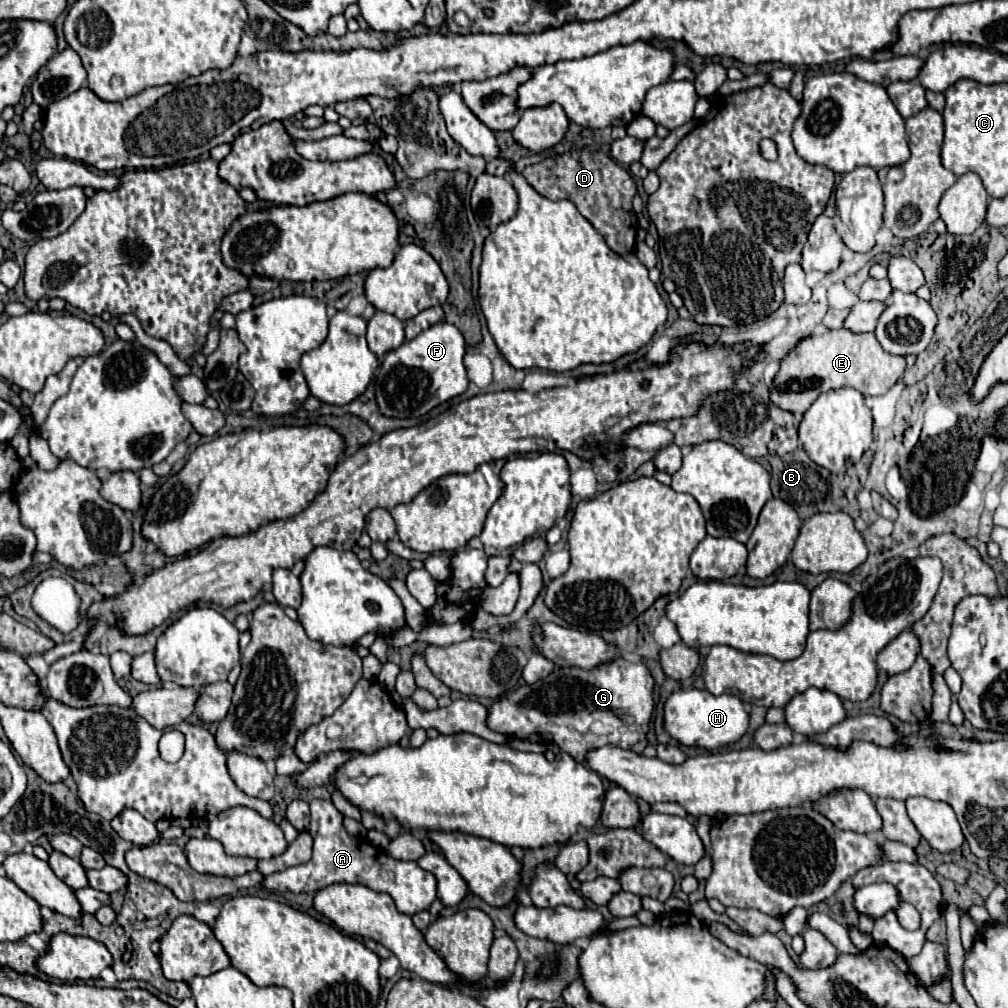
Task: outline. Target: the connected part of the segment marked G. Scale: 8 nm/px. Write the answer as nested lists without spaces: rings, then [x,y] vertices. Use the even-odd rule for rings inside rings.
[[[616,658],[592,670],[576,666],[560,668],[500,698],[488,714],[488,726],[528,742],[554,742],[576,762],[586,764],[586,754],[594,748],[614,744],[626,750],[646,736],[654,710],[652,692],[654,678],[642,662],[634,664]]]

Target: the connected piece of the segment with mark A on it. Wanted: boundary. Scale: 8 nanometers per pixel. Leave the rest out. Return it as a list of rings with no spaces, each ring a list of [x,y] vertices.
[[[312,800],[312,822],[310,822],[310,836],[314,838],[314,854],[310,862],[286,868],[282,872],[270,874],[264,878],[264,886],[278,892],[316,892],[328,884],[336,882],[350,882],[350,884],[364,884],[374,892],[390,894],[396,908],[402,914],[416,914],[428,910],[430,904],[436,900],[436,878],[432,872],[422,870],[416,862],[402,862],[386,856],[384,850],[370,846],[370,842],[350,836],[342,826],[342,814],[334,808],[330,800]]]

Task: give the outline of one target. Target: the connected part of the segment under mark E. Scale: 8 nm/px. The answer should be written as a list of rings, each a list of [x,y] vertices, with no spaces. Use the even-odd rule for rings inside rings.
[[[846,328],[830,330],[822,336],[804,338],[794,352],[790,352],[780,366],[780,372],[774,380],[772,388],[772,402],[794,414],[804,414],[812,402],[834,388],[856,388],[864,396],[880,396],[886,394],[898,378],[902,378],[906,362],[902,356],[892,356],[882,350],[880,342],[872,332],[856,334]]]

